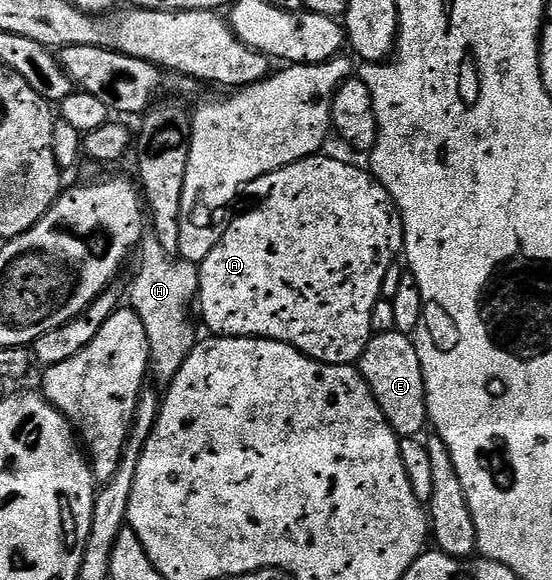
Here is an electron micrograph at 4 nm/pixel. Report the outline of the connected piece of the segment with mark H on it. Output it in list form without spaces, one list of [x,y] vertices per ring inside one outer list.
[[[147,225],[141,234],[140,255],[141,263],[133,281],[130,306],[143,322],[154,360],[161,361],[163,370],[175,371],[180,367],[184,352],[195,341],[186,309],[187,303],[192,304],[196,298],[200,268],[192,260],[169,256],[151,225]]]

